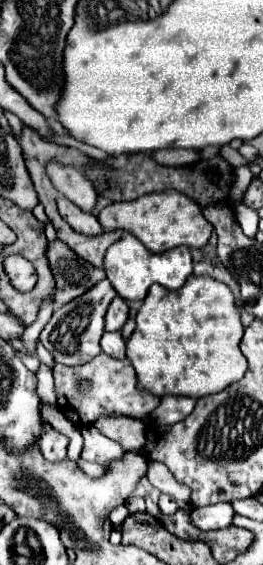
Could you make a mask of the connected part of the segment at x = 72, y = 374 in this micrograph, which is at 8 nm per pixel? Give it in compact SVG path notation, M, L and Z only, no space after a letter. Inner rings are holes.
M101 352L97 358L93 358L85 366L61 366L59 362L55 362L53 378L55 378L57 406L63 408L65 416L73 424L93 424L95 420L99 420L103 416L111 416L111 414L121 414L121 416L129 416L135 420L145 420L149 416L149 412L153 412L159 406L157 396L137 390L135 370L129 364L129 360L117 360L117 358L107 356L105 352ZM79 378L93 380L93 386L89 392L77 390L75 380L79 380Z

